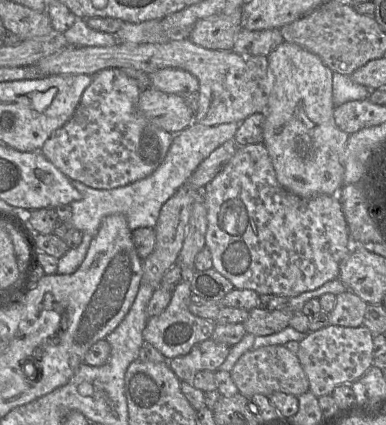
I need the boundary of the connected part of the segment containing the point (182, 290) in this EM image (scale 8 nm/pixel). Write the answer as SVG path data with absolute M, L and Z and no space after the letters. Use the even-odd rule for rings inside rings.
M182 280L174 287L168 307L162 313L149 317L143 331L144 341L159 350L166 360L188 354L195 344L212 338L214 333L215 320L198 317L189 310L191 295L190 281Z

